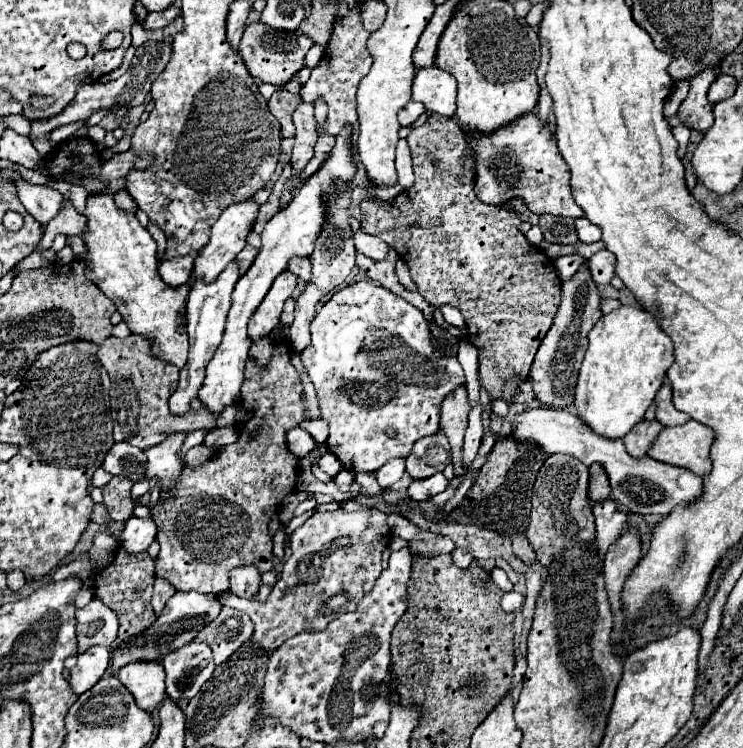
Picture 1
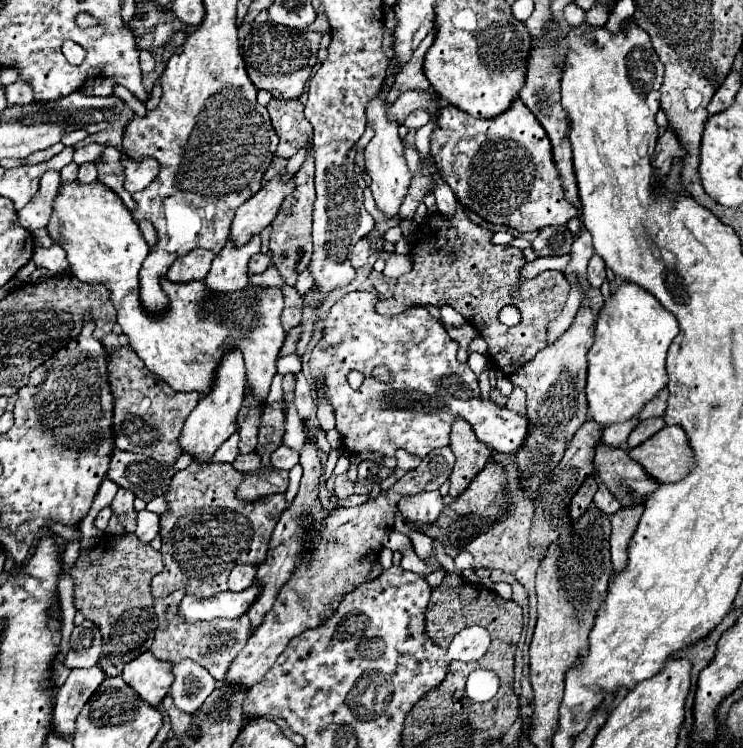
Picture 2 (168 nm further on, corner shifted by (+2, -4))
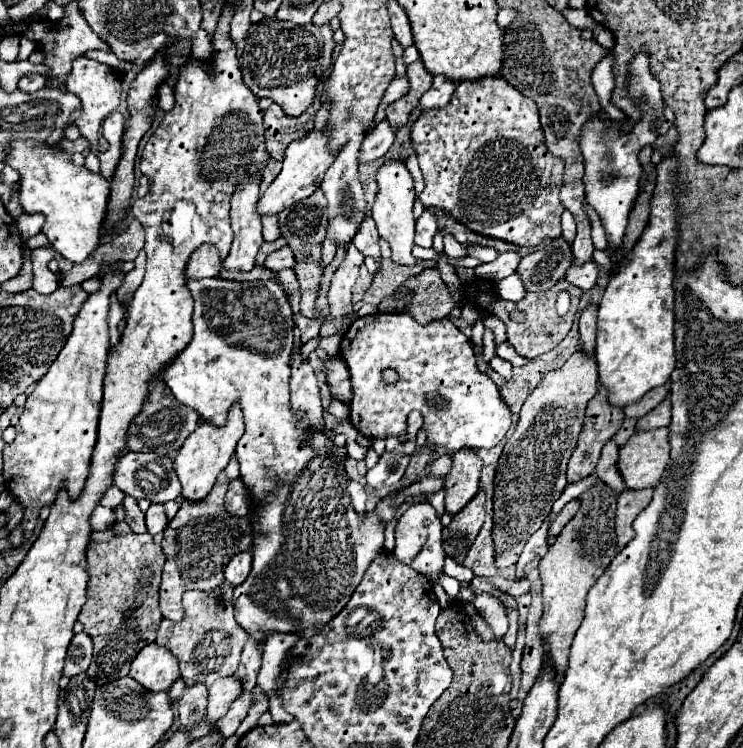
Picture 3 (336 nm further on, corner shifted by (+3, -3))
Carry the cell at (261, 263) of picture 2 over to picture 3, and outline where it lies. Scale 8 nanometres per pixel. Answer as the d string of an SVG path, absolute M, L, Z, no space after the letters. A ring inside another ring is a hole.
M284 246L284 248L276 250L274 254L270 254L270 256L266 258L266 268L274 270L274 272L280 272L280 270L284 270L284 268L292 268L294 264L296 264L296 258L294 258L290 246Z

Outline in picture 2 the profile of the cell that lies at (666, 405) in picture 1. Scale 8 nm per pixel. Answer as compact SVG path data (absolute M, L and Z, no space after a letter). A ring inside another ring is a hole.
M667 389L659 391L641 411L641 415L637 415L639 419L651 419L651 417L663 417L665 415L665 407L667 407Z

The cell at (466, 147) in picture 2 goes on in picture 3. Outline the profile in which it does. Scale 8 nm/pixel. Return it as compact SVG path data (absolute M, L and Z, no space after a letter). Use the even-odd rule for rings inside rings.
M502 76L460 82L448 106L426 110L420 116L412 128L412 142L426 182L418 200L426 208L440 208L468 230L516 246L534 248L544 240L560 236L560 216L564 206L560 204L558 192L564 176L564 160L552 156L546 148L536 102L516 92Z

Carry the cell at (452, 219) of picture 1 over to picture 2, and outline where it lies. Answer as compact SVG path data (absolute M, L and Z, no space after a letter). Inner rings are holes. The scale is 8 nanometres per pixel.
M457 203L455 215L451 217L443 213L429 215L415 231L415 243L409 253L413 269L397 279L395 295L391 299L381 299L381 303L375 305L375 311L393 317L411 305L451 305L479 331L479 337L487 341L489 363L511 377L547 345L547 325L563 311L569 283L561 271L543 271L535 279L523 281L521 269L527 263L523 251L511 245L493 245L491 237L493 231L475 225L461 203ZM505 305L519 307L519 325L507 327L499 323L497 313Z

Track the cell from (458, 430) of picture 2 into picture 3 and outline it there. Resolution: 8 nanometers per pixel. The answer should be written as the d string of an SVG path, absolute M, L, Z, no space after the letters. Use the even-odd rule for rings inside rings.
M464 448L452 456L452 468L446 476L446 500L448 514L458 514L478 492L482 460L474 450Z

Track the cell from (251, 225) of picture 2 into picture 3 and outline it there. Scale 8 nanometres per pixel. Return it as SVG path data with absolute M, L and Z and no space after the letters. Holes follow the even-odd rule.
M312 130L308 132L304 138L294 140L288 148L286 148L286 156L284 156L284 166L282 172L278 174L278 178L268 186L268 190L262 194L260 202L258 202L258 212L262 216L266 214L278 214L284 208L308 198L324 180L324 172L330 168L330 164L336 160L336 152L328 150L328 130Z

